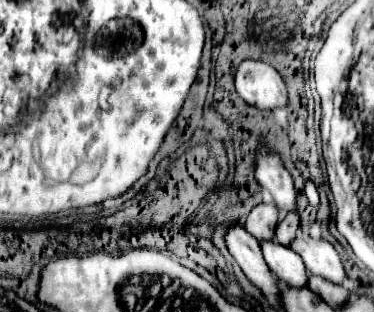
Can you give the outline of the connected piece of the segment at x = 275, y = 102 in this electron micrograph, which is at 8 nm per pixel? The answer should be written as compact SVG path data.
M246 59L240 63L236 73L238 95L258 109L282 109L288 105L288 93L278 71L260 61Z

